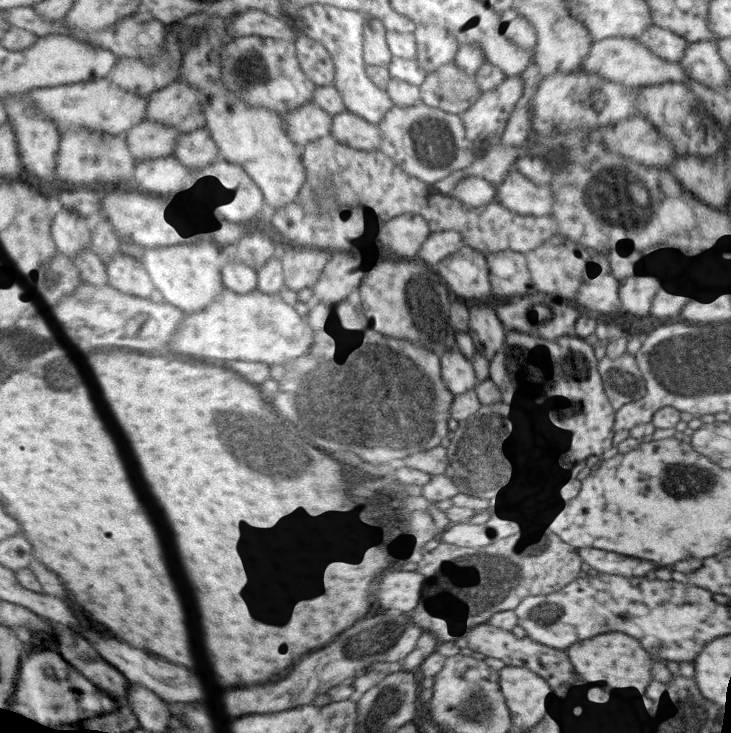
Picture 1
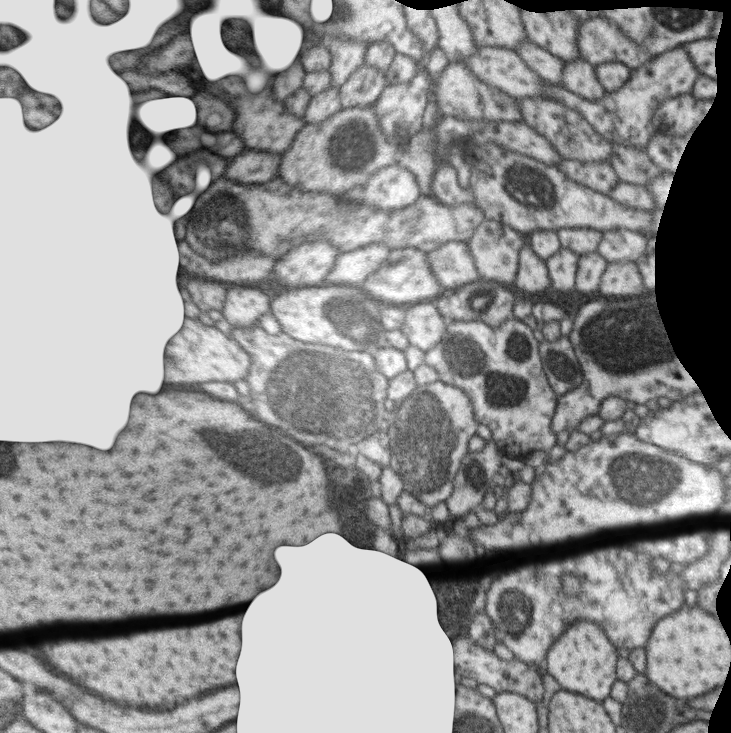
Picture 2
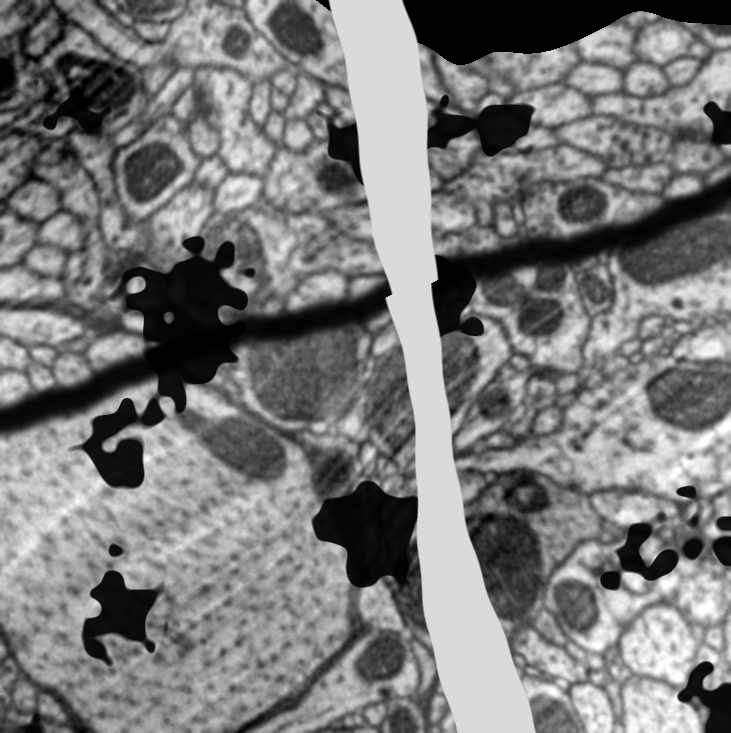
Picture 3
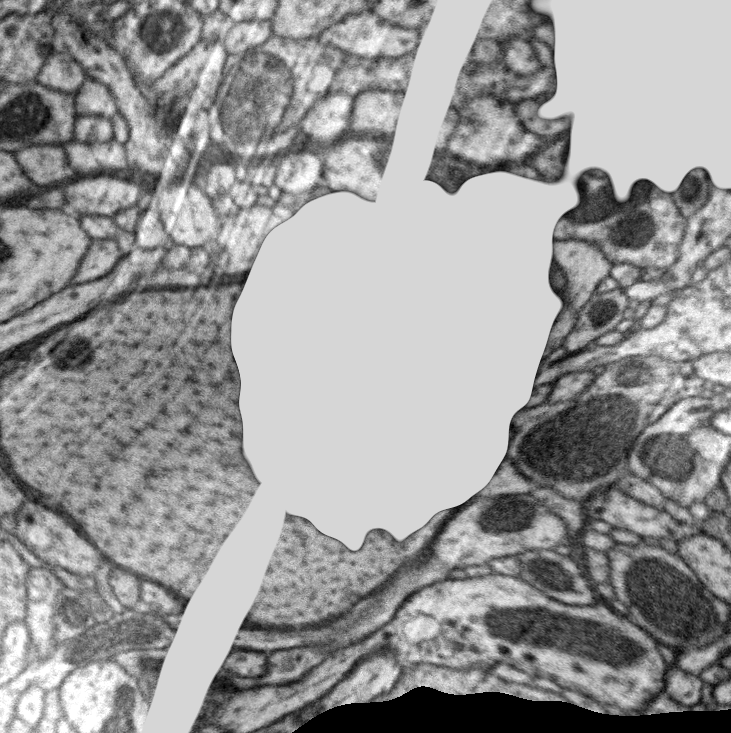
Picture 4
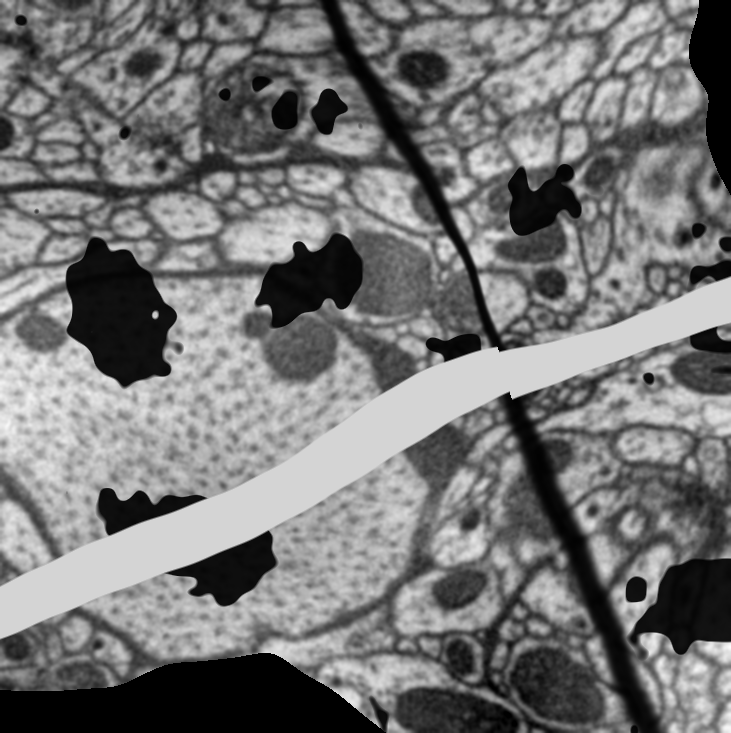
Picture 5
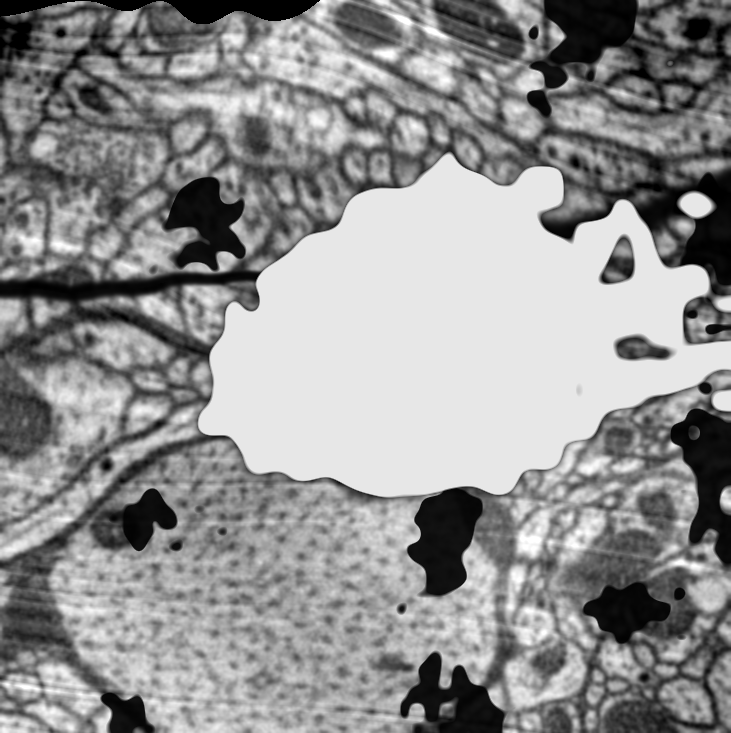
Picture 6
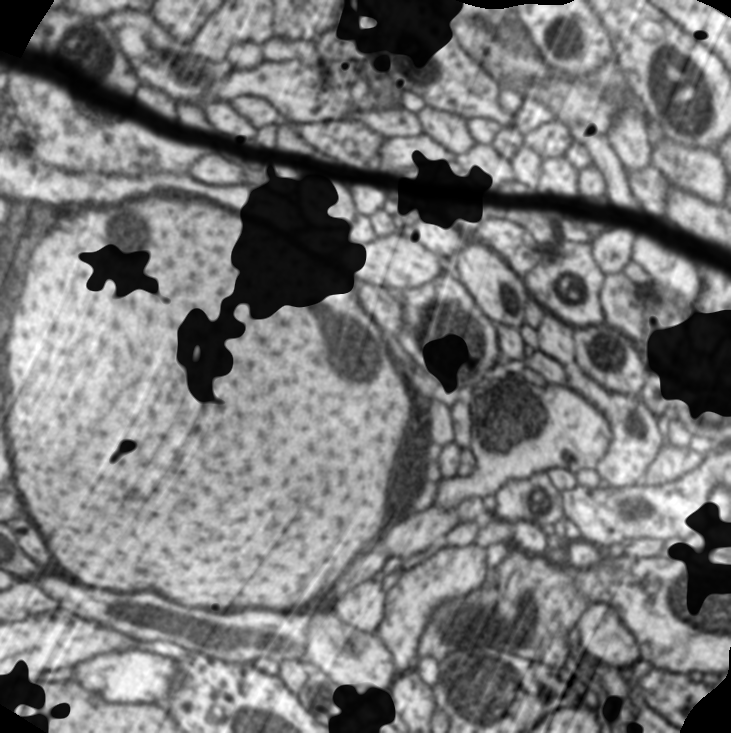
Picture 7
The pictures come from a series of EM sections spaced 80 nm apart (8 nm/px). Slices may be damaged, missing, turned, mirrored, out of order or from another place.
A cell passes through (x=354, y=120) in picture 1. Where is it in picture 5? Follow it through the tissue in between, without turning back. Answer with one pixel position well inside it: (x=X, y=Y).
(x=222, y=58)

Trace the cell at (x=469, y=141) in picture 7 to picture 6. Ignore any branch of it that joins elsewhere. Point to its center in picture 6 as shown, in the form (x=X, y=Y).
(x=336, y=195)

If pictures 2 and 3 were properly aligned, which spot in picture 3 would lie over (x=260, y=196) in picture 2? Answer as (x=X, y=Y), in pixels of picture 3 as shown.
(x=256, y=219)

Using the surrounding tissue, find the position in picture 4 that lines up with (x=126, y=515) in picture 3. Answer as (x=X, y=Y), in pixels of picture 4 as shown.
(x=205, y=432)

